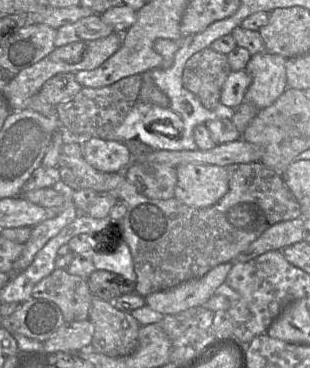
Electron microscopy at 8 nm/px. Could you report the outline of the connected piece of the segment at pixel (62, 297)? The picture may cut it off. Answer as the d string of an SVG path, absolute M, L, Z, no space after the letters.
M55 269L50 275L40 280L32 290L32 298L45 299L55 303L61 310L65 322L89 319L93 300L87 280L69 274L65 269Z

